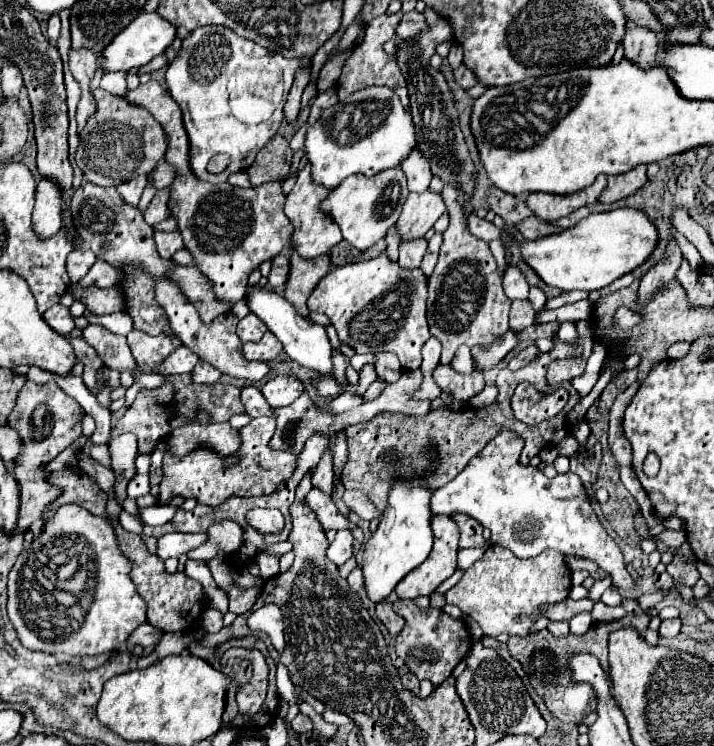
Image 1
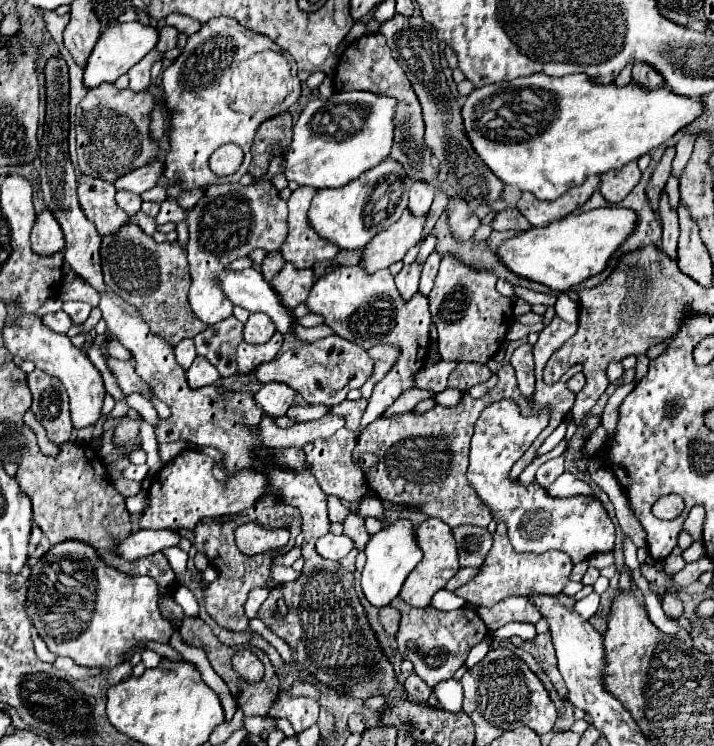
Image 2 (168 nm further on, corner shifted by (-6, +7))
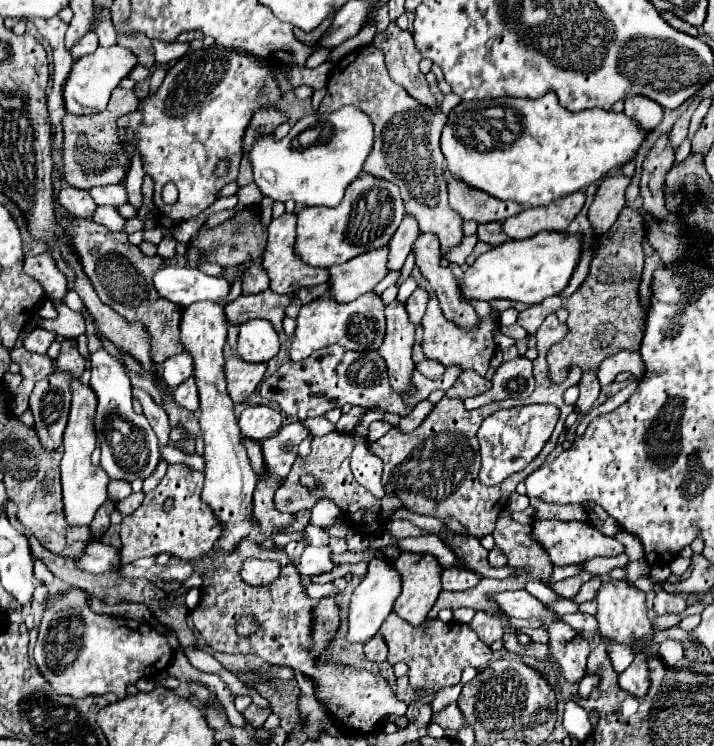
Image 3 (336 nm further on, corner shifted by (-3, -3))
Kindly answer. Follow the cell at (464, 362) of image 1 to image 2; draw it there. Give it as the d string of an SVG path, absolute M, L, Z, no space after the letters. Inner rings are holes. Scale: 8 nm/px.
M445 360L439 364L425 363L421 372L417 374L417 387L431 392L443 392L447 388L447 376L455 366L455 362Z

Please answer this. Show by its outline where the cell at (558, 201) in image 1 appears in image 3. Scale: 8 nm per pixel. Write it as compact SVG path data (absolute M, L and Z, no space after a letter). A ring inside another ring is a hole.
M584 192L568 194L560 200L554 200L550 206L542 208L524 208L516 216L504 220L504 232L514 240L530 238L542 230L558 230L564 232L568 224L576 218L586 202Z

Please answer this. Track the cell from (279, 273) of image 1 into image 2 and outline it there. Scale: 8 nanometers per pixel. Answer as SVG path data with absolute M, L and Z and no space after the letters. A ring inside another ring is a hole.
M269 252L269 254L265 256L265 260L261 262L261 274L263 274L265 280L267 280L267 278L271 280L273 274L279 272L283 266L285 266L285 262L283 262L281 254L279 254L279 252Z

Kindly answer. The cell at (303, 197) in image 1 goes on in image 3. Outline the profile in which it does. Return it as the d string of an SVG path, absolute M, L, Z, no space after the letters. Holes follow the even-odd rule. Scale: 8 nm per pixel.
M282 214L280 218L274 218L268 226L268 248L264 252L264 268L270 276L270 288L278 294L286 292L296 292L300 286L316 286L328 280L328 268L314 268L308 266L296 256L294 252L294 242L296 242L296 214Z

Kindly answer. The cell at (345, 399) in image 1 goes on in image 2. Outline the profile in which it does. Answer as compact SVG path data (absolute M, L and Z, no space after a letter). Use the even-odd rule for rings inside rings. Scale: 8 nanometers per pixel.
M307 404L307 406L295 406L295 408L291 408L287 412L287 416L297 418L297 420L317 420L325 412L327 412L327 406L311 406L311 404Z

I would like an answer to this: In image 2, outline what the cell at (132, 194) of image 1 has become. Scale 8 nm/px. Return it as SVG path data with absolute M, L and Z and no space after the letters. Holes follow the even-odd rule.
M117 192L117 194L115 194L115 202L117 202L117 206L119 206L123 212L127 212L129 216L135 216L135 214L139 212L139 208L141 208L141 198L139 198L139 194Z

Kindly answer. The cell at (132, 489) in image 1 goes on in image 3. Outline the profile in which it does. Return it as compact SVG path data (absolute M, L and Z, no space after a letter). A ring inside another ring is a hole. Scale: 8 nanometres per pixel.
M110 480L108 484L108 496L114 500L124 500L130 492L132 492L132 486L126 480Z

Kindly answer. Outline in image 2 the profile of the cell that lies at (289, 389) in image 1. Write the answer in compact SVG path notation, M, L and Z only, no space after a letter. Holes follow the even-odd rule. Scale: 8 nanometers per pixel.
M269 382L269 384L263 384L261 390L253 398L265 416L279 418L279 416L285 416L285 412L289 410L295 398L295 392L289 386Z

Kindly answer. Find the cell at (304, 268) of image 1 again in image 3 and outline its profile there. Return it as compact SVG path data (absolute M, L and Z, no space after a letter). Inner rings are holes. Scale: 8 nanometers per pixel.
M270 288L260 292L260 294L240 294L232 304L228 304L226 318L230 324L242 324L252 318L264 318L272 322L276 332L282 332L282 320L286 316L286 306L296 298L292 296L280 296L272 292Z

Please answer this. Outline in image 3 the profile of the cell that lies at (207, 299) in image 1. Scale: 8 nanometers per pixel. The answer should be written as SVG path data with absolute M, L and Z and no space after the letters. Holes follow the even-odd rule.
M62 218L60 226L70 238L72 248L76 250L100 300L126 320L140 320L148 328L152 334L152 360L160 366L166 358L184 352L184 344L180 344L182 308L164 300L158 296L156 288L152 288L152 272L162 268L166 260L160 256L146 256L138 246L128 242L126 232L112 232L94 220Z

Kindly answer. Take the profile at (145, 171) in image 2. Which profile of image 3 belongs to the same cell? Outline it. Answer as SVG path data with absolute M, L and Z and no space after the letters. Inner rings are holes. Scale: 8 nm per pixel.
M112 184L112 186L98 186L98 188L90 188L90 194L94 198L96 204L104 206L122 206L128 202L128 190L126 184Z

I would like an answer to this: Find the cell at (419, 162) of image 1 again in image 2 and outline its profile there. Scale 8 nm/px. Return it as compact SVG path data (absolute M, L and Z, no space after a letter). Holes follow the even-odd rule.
M415 182L411 186L411 192L409 192L409 210L411 210L411 214L425 216L429 212L433 196L435 196L435 190L431 190L431 186L427 186L425 182Z

